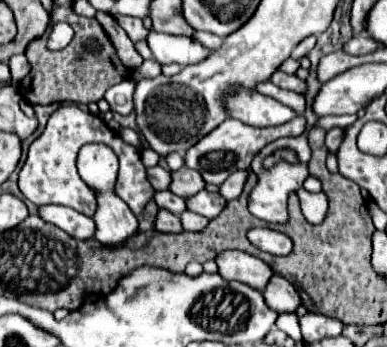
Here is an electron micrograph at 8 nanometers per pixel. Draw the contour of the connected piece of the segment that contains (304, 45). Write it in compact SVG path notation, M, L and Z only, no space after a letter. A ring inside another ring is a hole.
M309 36L306 38L306 40L302 40L300 44L298 44L292 54L291 58L294 58L296 60L300 60L300 58L307 55L307 53L314 48L316 44L316 36Z

